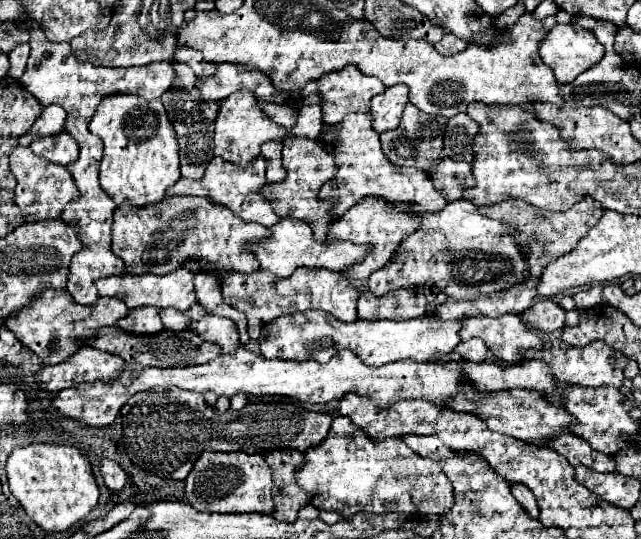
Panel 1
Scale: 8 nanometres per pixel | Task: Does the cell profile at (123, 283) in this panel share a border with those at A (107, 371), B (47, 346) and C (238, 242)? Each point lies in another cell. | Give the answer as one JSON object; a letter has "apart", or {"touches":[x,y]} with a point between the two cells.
{"A":"apart","B":{"touches":[117,298]},"C":{"touches":[155,274]}}

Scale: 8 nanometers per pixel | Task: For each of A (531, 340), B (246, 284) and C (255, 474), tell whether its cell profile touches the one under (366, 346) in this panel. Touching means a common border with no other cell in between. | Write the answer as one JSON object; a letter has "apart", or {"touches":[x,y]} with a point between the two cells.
{"A":{"touches":[459,330]},"B":{"touches":[304,311]},"C":"apart"}

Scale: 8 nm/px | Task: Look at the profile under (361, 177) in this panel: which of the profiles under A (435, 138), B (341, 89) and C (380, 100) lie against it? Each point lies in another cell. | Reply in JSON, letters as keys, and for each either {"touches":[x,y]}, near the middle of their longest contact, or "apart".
{"A":{"touches":[397,164]},"B":{"touches":[347,114]},"C":{"touches":[372,123]}}

